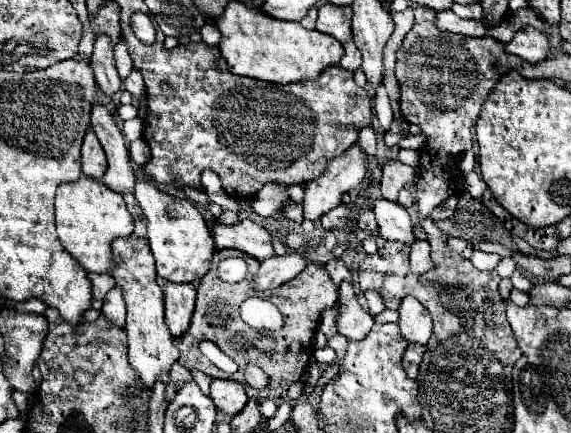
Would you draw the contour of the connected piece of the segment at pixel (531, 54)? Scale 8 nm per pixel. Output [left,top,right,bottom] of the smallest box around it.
[505,26,549,64]

